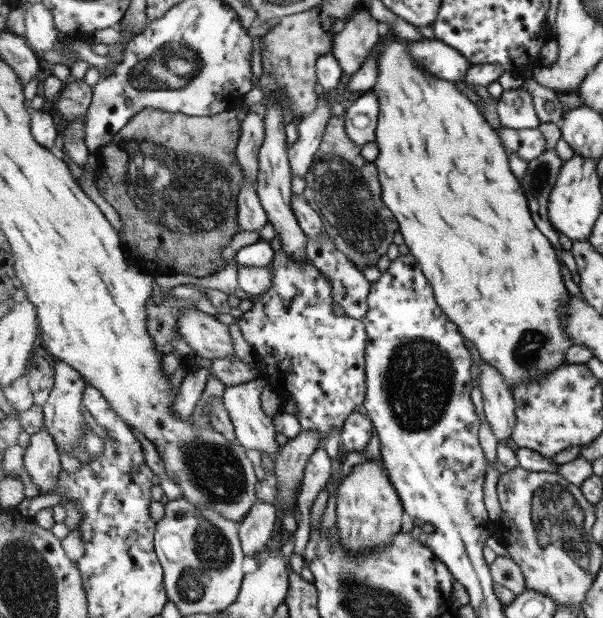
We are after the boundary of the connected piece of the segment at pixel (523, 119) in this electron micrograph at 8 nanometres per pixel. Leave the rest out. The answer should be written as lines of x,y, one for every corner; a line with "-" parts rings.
525,85
503,91
499,97
498,115
503,125
510,129
538,128
541,124
534,98

